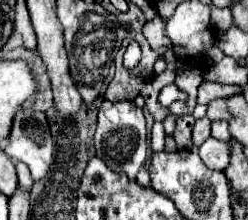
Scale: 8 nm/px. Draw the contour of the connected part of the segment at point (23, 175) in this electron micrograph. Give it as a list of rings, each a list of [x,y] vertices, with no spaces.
[[[24,163],[16,164],[18,183],[25,191],[30,192],[32,189],[33,181],[30,174],[30,171]]]

